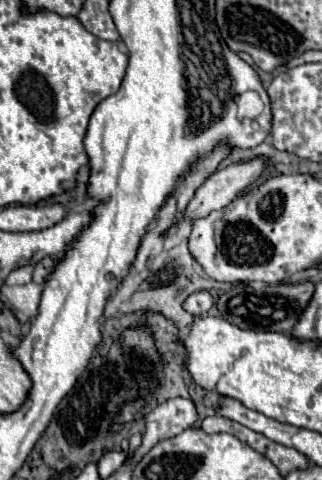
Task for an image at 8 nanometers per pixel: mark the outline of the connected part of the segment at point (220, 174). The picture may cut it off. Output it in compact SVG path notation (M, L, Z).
M256 156L252 160L242 160L216 170L210 178L206 178L196 196L190 200L186 208L188 218L204 218L212 210L222 210L226 204L236 200L250 184L254 184L264 174L266 162L268 160L264 156Z

